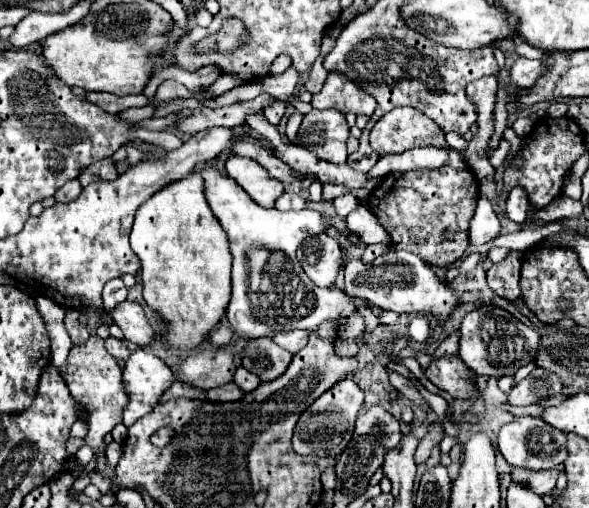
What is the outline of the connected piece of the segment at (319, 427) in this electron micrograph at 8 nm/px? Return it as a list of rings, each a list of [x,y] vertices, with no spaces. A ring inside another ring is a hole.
[[[344,378],[338,386],[334,386],[332,390],[322,394],[316,402],[312,402],[312,406],[308,406],[308,410],[300,416],[292,436],[294,452],[302,456],[314,454],[318,458],[340,456],[354,434],[354,422],[362,406],[364,406],[364,392],[360,390],[358,384],[352,382],[352,378]]]

